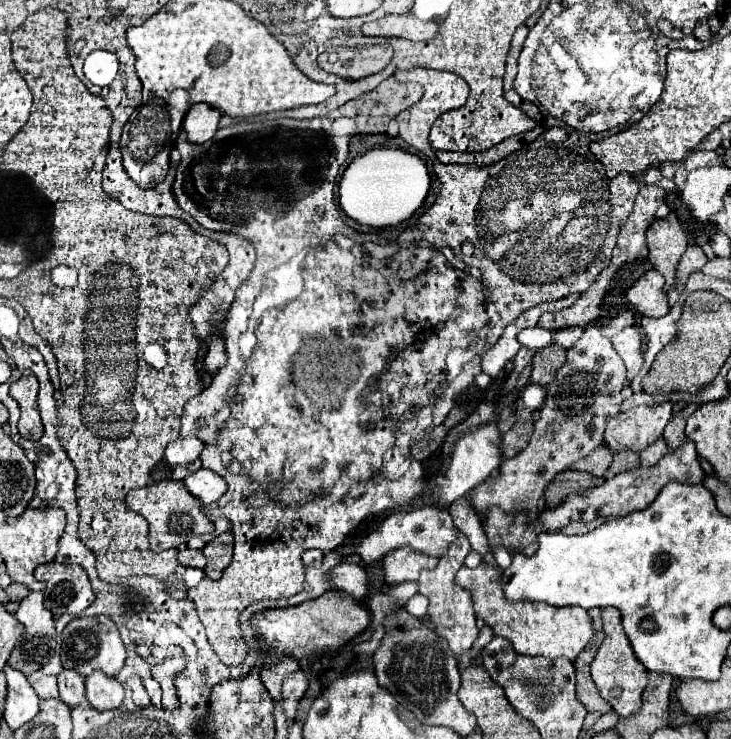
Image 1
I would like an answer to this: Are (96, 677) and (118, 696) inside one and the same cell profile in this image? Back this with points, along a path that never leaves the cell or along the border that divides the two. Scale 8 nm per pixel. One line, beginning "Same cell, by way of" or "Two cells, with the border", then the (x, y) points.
Same cell, by way of (108, 689)

